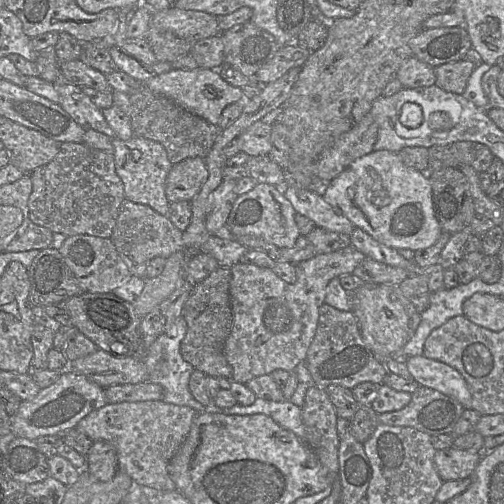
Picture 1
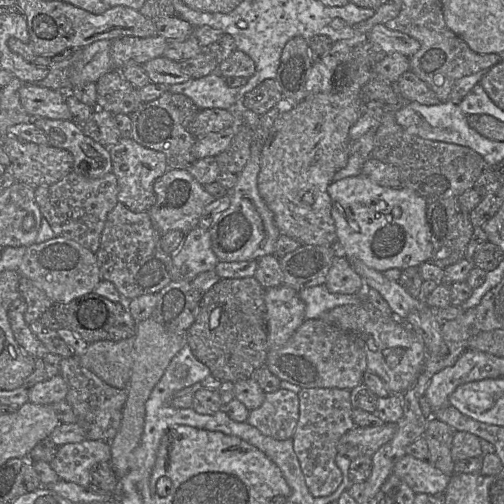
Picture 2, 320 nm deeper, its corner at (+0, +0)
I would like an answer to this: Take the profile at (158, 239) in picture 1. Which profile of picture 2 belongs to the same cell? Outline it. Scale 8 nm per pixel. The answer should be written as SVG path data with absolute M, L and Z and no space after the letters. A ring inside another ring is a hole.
M118 201L107 216L100 237L100 246L95 253L101 280L113 283L125 301L144 294L158 293L171 281L172 272L172 256L161 248L161 237L162 235L154 228L148 212L133 212Z

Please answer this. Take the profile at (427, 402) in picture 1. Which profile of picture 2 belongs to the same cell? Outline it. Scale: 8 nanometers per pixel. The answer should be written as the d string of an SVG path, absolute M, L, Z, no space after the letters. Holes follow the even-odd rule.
M383 423L380 426L354 426L338 441L338 453L350 460L373 454L396 432L396 423Z

